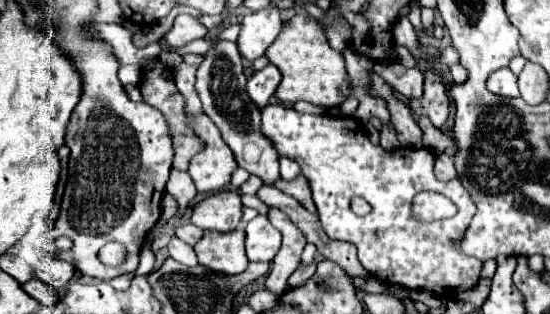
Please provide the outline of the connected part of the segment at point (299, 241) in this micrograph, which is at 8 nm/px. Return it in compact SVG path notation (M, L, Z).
M269 208L267 218L283 234L283 244L273 260L267 280L265 280L265 290L273 292L273 294L283 294L283 290L287 288L287 278L297 270L297 266L301 262L301 252L305 248L307 238L281 210Z

